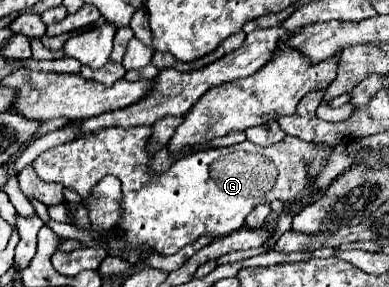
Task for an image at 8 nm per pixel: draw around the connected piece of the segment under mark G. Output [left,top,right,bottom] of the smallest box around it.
[33,126,333,256]

